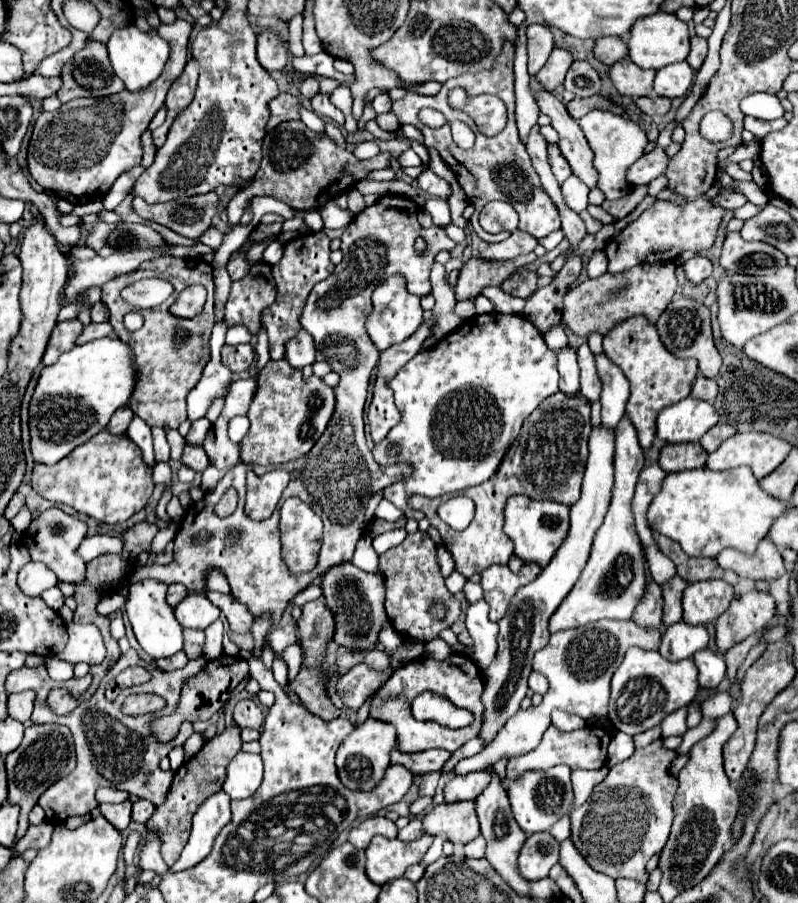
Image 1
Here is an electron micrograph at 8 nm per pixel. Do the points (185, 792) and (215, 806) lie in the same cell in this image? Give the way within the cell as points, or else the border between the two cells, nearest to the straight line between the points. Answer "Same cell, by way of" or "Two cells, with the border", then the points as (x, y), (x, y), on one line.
Two cells, with the border (169, 867), (179, 860), (183, 848), (187, 845), (192, 821), (200, 805), (204, 804), (205, 800), (208, 800), (214, 793), (222, 791)

